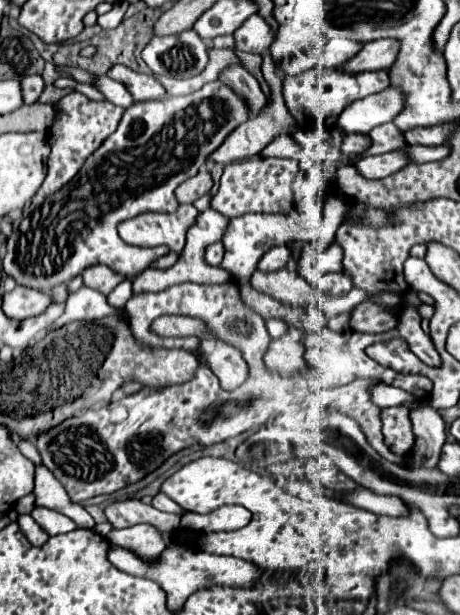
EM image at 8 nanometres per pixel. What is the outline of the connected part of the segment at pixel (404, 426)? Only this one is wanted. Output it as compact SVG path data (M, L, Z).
M406 406L384 408L380 414L380 420L382 420L382 434L384 434L386 446L394 454L408 454L414 442L408 408Z

